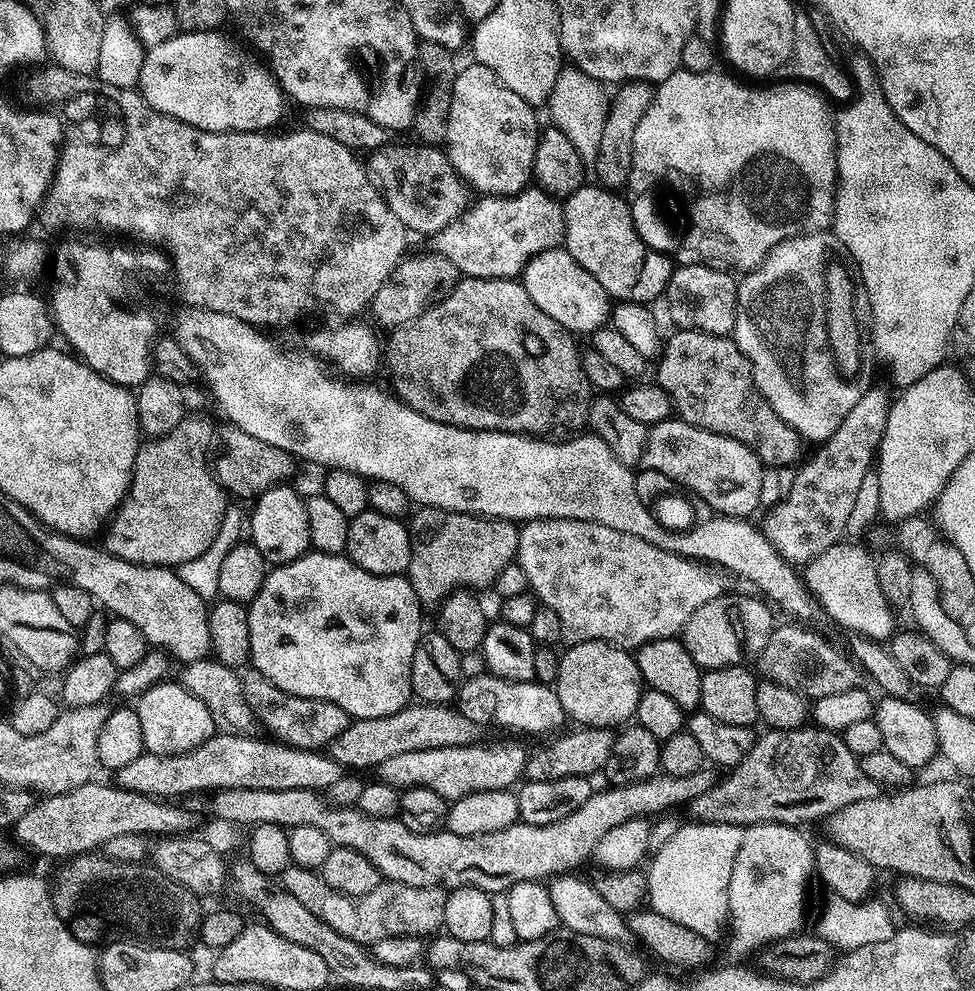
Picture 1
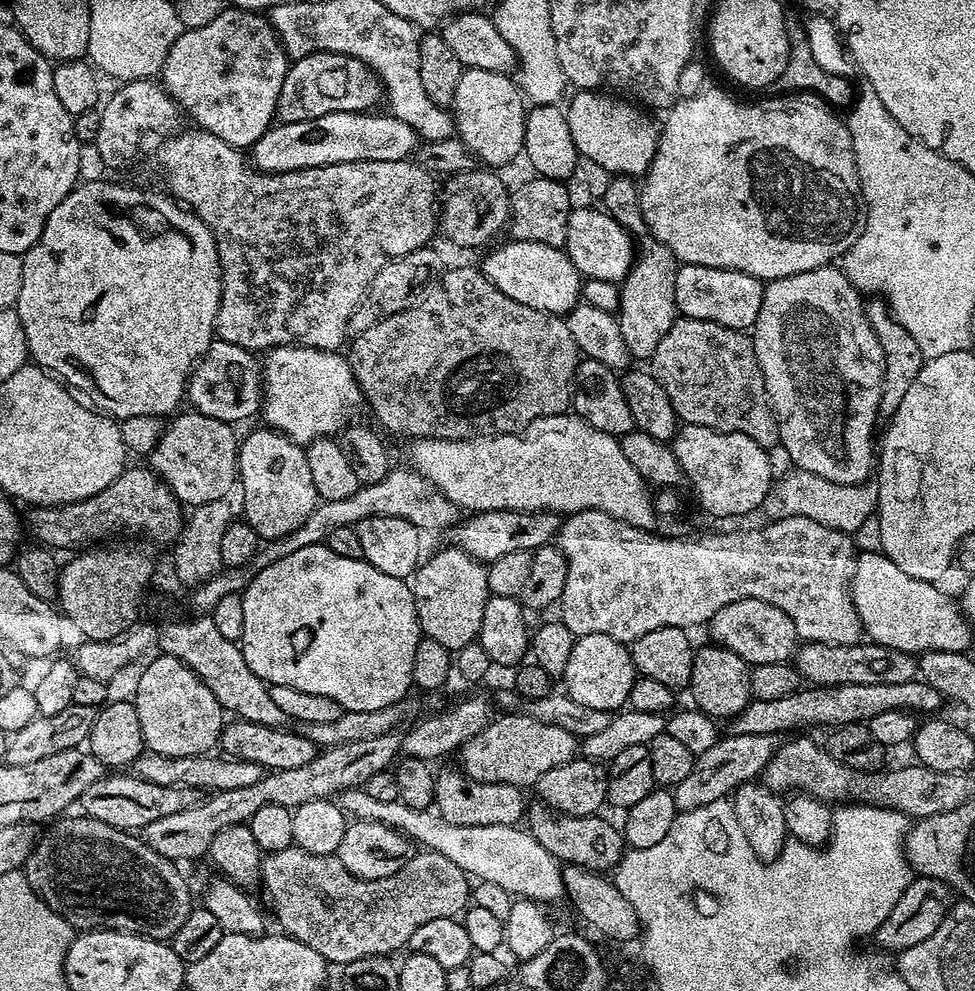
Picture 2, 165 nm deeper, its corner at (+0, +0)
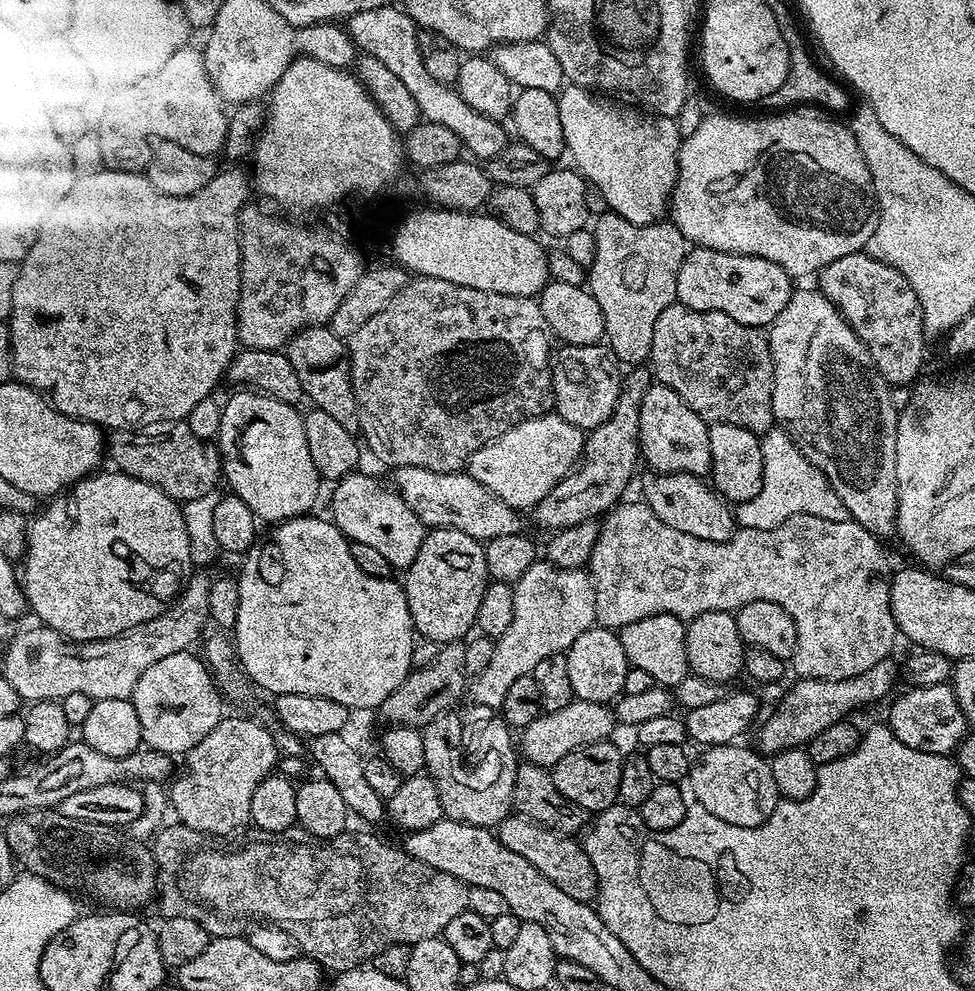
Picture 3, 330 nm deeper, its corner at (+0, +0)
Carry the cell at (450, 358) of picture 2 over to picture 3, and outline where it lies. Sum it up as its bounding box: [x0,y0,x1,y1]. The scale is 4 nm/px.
[346,276,554,472]

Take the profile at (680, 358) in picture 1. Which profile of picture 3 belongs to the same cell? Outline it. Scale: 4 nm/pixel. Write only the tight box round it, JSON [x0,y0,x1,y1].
[651,302,774,434]

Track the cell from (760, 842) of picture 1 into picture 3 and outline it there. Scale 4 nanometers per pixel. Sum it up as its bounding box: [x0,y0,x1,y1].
[686,742,782,828]

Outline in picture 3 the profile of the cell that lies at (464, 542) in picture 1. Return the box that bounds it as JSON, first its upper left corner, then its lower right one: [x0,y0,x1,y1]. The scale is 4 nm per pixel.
[534,414,641,530]

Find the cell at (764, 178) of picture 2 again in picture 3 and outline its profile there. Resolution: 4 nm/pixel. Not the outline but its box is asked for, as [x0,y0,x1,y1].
[670,106,878,278]

